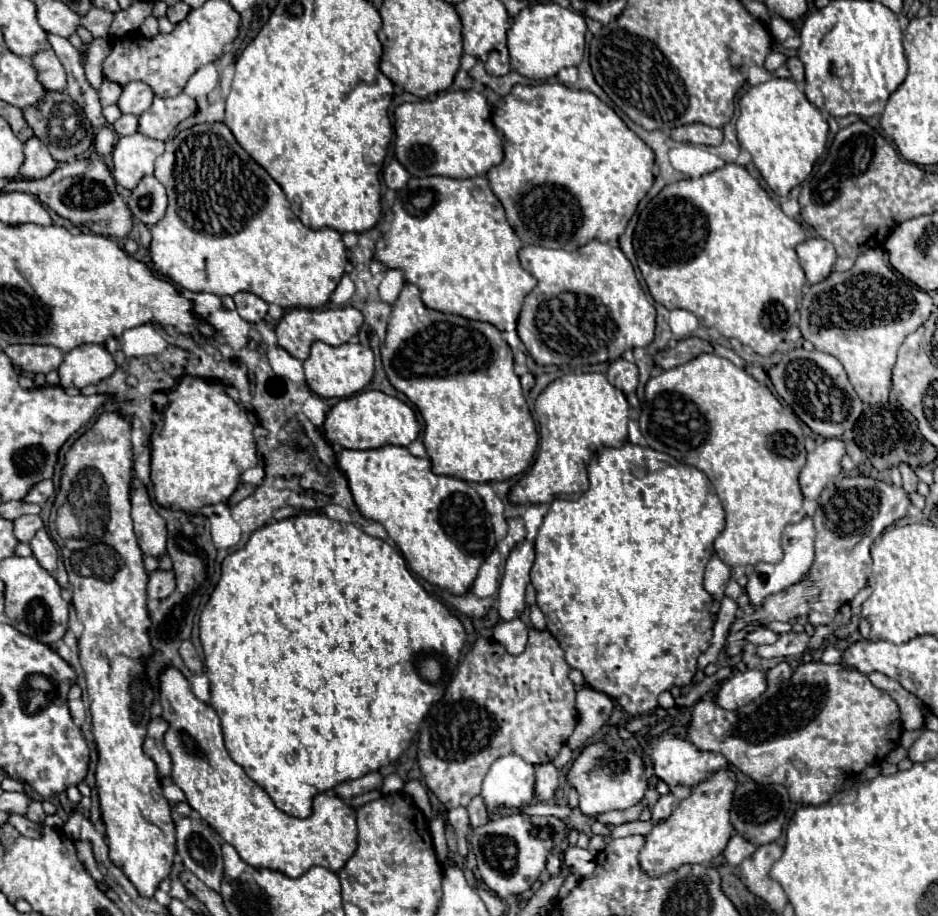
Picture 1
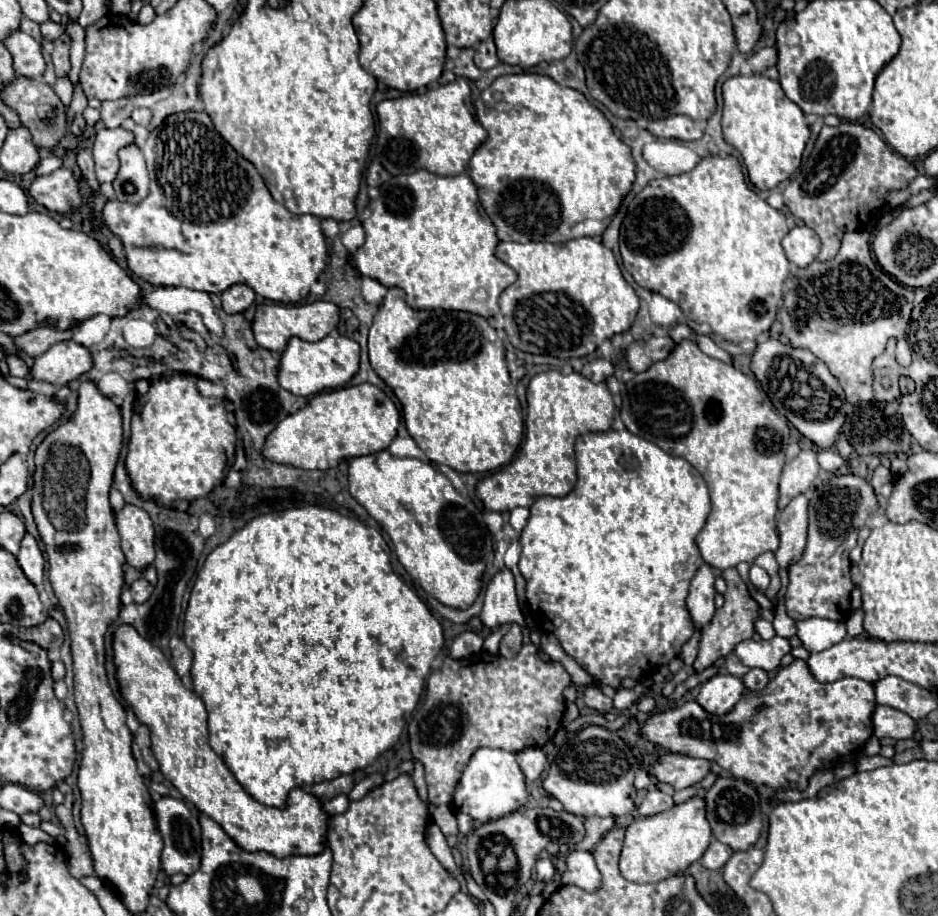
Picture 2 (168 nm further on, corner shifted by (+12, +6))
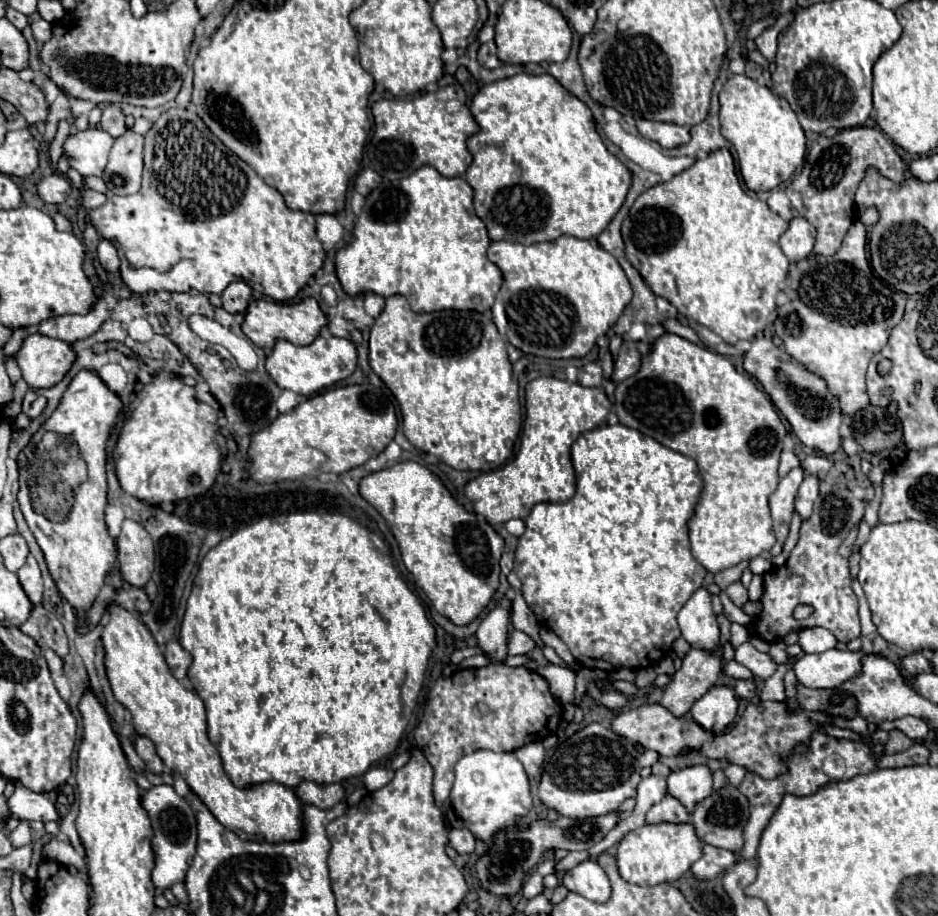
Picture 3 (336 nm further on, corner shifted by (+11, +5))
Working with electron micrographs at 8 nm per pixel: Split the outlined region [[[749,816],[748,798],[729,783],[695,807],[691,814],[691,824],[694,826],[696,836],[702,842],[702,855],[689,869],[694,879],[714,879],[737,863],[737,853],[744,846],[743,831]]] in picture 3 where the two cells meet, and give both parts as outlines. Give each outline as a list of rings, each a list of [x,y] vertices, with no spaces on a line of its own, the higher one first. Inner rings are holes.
[[[728,783],[695,807],[691,814],[691,824],[702,844],[713,845],[737,854],[744,846],[743,831],[749,816],[748,798],[738,788]]]
[[[702,844],[702,855],[692,863],[689,872],[697,880],[710,880],[724,874],[727,868],[737,863],[737,854],[713,845]]]

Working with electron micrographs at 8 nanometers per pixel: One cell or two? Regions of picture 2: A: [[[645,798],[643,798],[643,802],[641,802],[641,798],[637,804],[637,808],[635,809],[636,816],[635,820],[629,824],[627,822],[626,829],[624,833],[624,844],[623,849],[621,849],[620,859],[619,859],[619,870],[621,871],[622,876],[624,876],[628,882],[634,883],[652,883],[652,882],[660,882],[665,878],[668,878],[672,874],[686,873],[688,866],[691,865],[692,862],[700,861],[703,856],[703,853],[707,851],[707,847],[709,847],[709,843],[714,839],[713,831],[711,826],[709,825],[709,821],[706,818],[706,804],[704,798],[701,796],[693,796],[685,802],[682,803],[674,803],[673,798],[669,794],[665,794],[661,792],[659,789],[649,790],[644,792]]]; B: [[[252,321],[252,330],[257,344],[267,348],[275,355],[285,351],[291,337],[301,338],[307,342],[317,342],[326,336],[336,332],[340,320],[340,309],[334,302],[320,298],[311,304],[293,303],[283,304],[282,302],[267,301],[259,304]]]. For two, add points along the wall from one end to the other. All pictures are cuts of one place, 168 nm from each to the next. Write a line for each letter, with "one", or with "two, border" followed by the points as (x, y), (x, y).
A: two, border (674, 804), (653, 815), (636, 816)
B: one

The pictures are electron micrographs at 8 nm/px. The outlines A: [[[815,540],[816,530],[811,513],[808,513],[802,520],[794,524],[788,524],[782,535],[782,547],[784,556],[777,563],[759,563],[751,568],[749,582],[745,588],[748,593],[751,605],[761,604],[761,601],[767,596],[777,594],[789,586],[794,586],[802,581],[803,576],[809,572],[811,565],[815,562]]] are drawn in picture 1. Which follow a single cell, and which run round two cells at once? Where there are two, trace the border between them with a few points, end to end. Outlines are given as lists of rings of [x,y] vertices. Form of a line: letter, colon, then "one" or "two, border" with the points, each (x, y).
A: one

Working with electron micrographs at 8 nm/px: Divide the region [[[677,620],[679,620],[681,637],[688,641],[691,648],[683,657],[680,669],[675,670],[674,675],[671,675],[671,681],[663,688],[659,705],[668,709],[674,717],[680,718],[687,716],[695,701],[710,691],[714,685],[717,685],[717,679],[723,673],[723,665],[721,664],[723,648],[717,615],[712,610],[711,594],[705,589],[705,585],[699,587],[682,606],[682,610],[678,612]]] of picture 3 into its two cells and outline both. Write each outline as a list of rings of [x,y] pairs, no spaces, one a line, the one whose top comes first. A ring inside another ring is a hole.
[[[699,587],[678,612],[681,637],[688,641],[691,648],[717,652],[721,648],[720,629],[717,615],[712,610],[711,594]]]
[[[722,647],[715,653],[690,648],[680,669],[675,670],[671,681],[663,688],[659,705],[668,709],[674,717],[687,716],[695,701],[717,685],[717,679],[723,673],[722,652]]]

